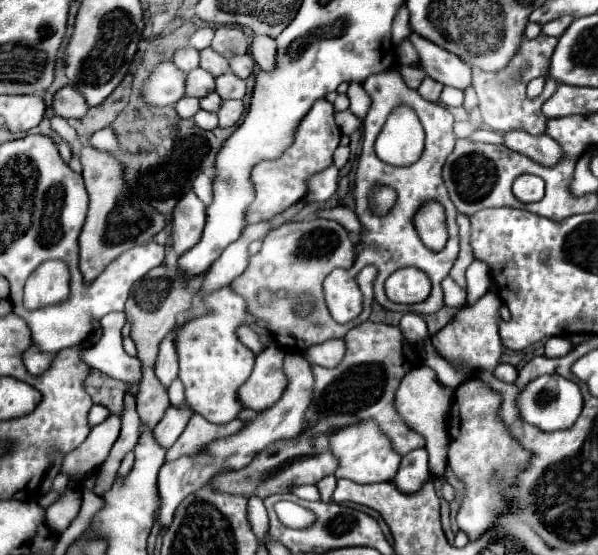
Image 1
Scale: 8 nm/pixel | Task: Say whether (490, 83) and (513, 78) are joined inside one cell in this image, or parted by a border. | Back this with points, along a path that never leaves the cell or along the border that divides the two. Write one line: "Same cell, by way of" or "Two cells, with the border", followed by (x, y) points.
Same cell, by way of (502, 87)

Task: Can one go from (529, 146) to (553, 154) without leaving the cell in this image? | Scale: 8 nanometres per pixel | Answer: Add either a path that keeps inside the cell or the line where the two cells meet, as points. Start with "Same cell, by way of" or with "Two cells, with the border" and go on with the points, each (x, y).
Same cell, by way of (539, 157)

